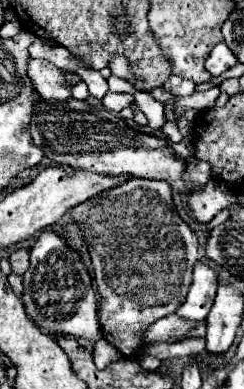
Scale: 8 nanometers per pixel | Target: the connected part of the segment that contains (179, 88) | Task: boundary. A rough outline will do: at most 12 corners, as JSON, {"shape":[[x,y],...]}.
{"shape":[[171,75],[163,89],[187,97],[195,93],[195,85],[189,79]]}

